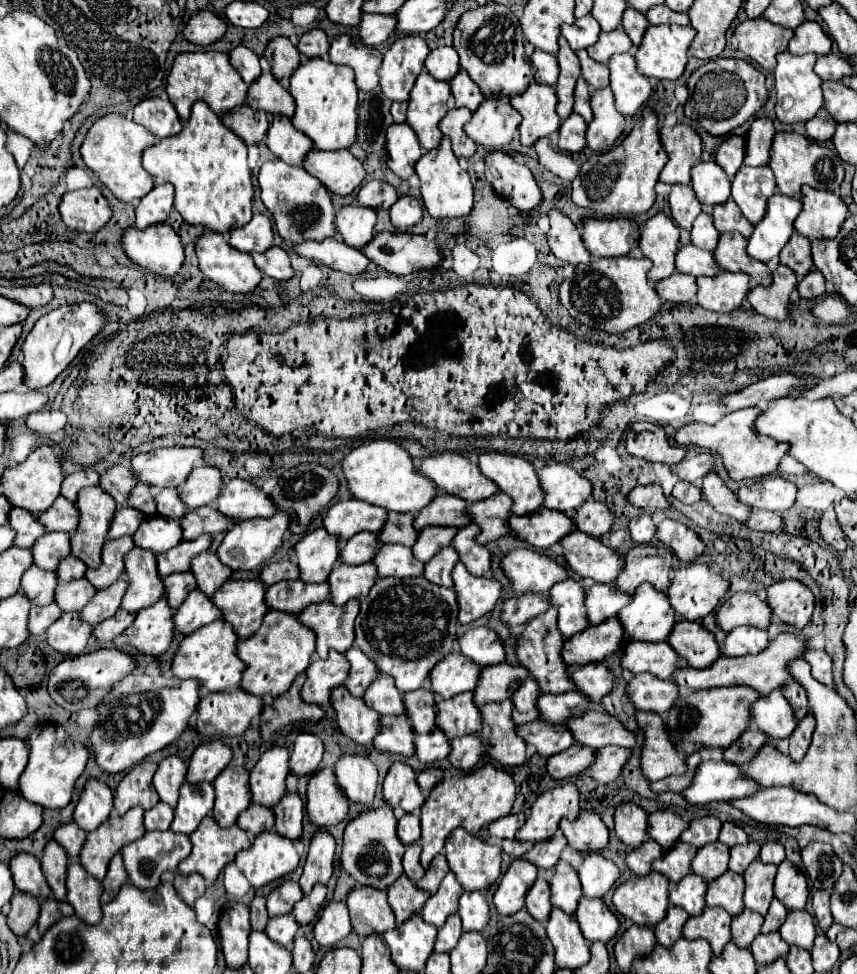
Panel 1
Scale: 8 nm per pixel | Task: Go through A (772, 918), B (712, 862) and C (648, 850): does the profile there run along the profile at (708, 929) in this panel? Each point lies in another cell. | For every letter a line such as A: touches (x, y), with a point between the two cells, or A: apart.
A: apart
B: apart
C: apart

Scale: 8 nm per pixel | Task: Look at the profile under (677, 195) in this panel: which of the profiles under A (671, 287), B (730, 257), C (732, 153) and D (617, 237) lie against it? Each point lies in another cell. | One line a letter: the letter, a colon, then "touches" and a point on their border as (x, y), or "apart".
A: apart
B: apart
C: apart
D: apart

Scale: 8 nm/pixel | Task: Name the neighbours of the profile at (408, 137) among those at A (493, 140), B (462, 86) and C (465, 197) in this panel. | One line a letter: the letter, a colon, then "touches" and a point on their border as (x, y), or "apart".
A: apart
B: apart
C: touches (416, 163)

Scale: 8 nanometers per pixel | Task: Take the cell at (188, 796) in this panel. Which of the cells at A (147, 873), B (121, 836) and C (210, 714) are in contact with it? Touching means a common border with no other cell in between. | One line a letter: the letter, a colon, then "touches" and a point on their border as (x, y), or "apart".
A: touches (178, 832)
B: apart
C: apart

